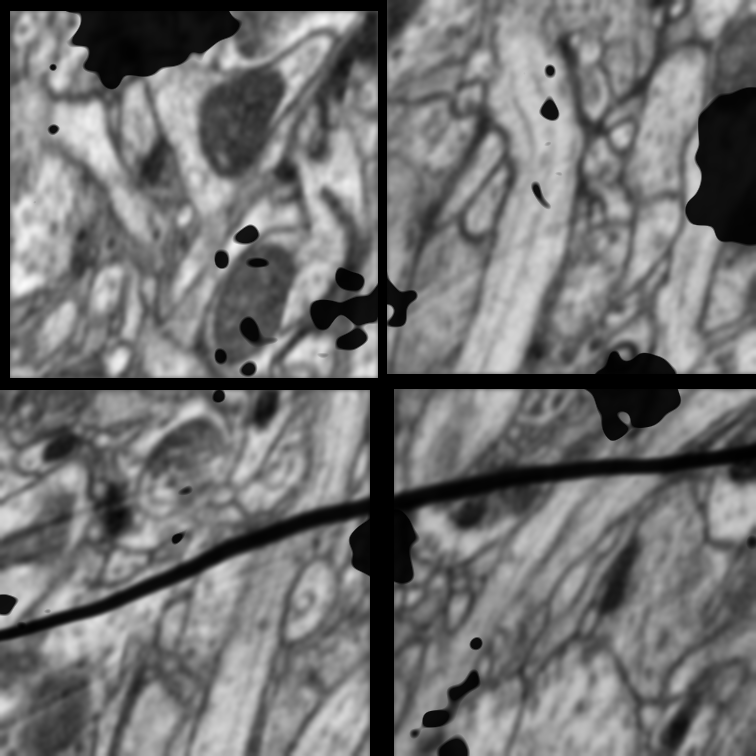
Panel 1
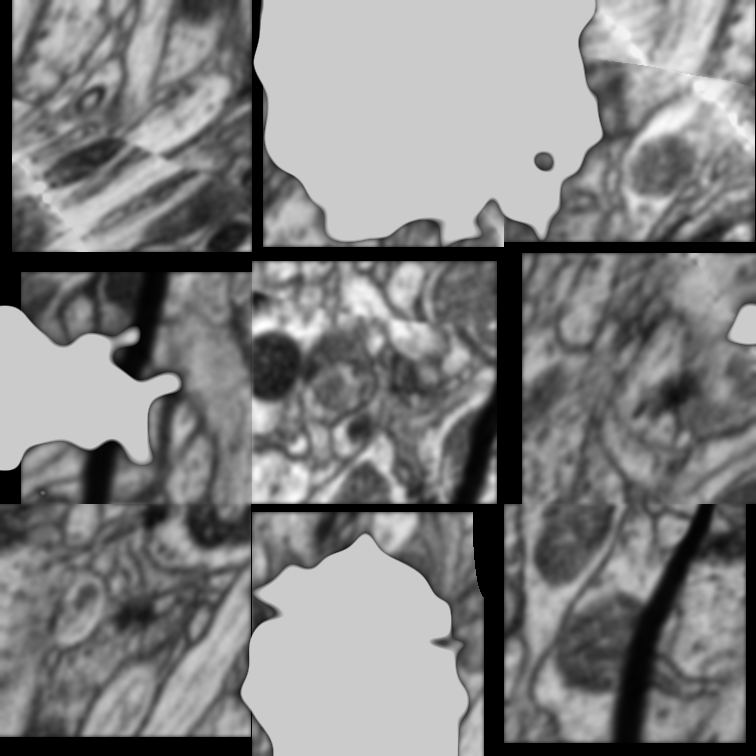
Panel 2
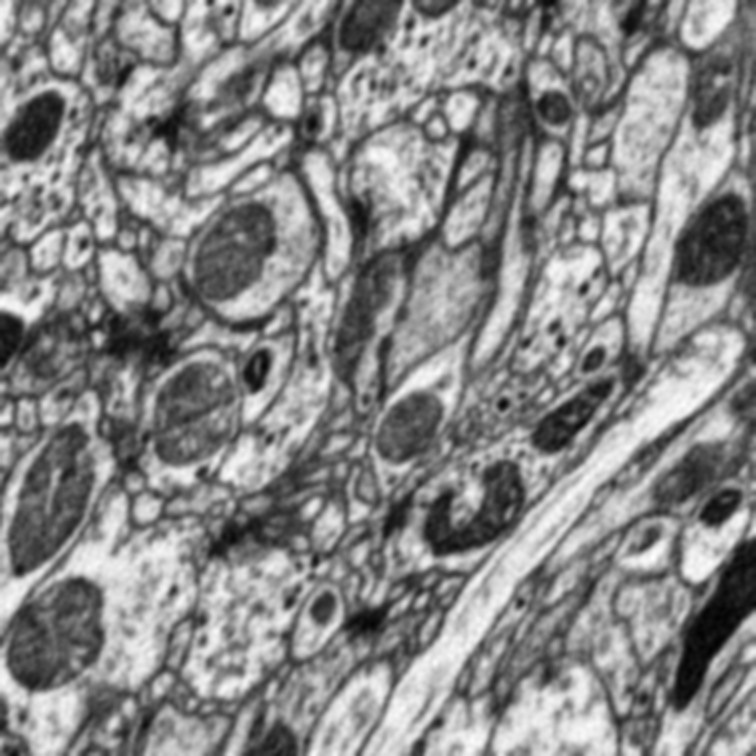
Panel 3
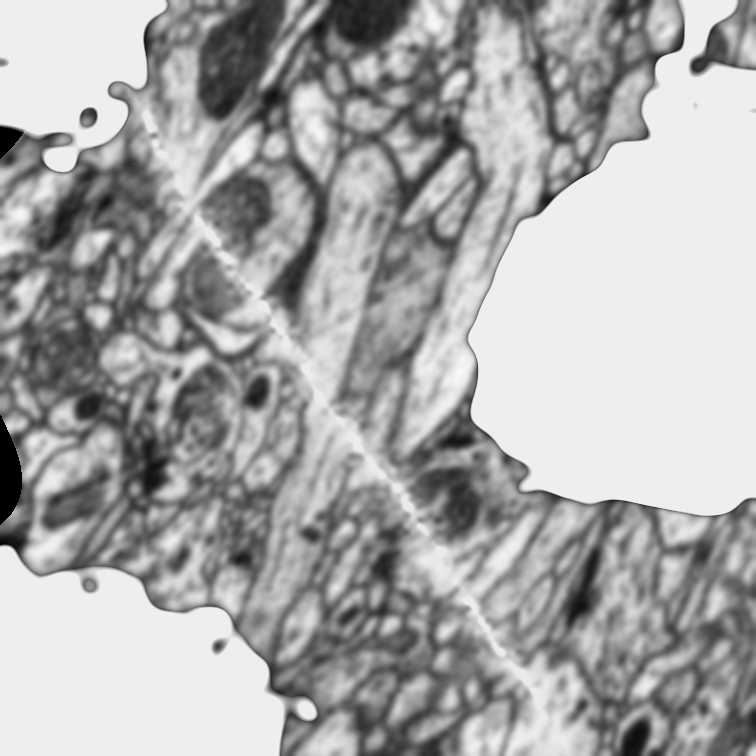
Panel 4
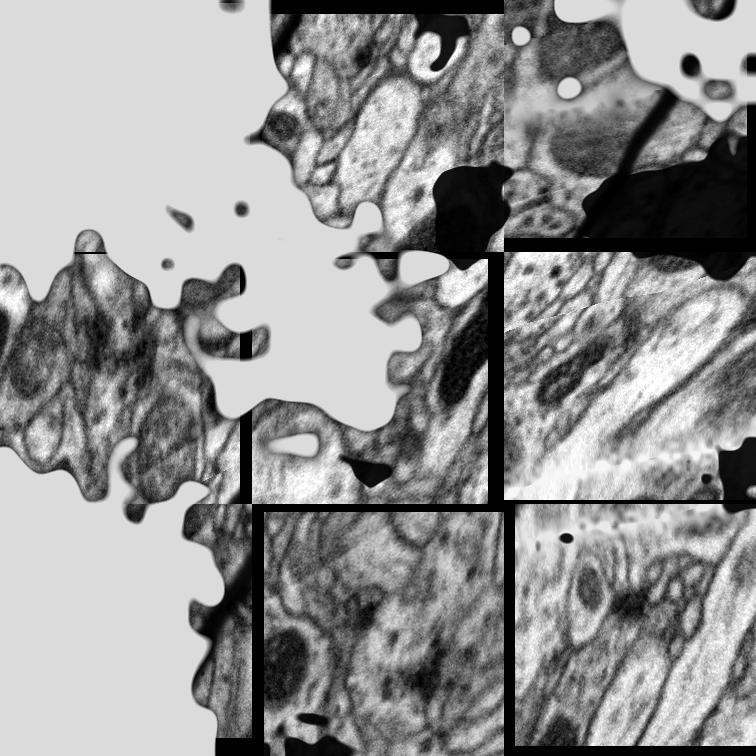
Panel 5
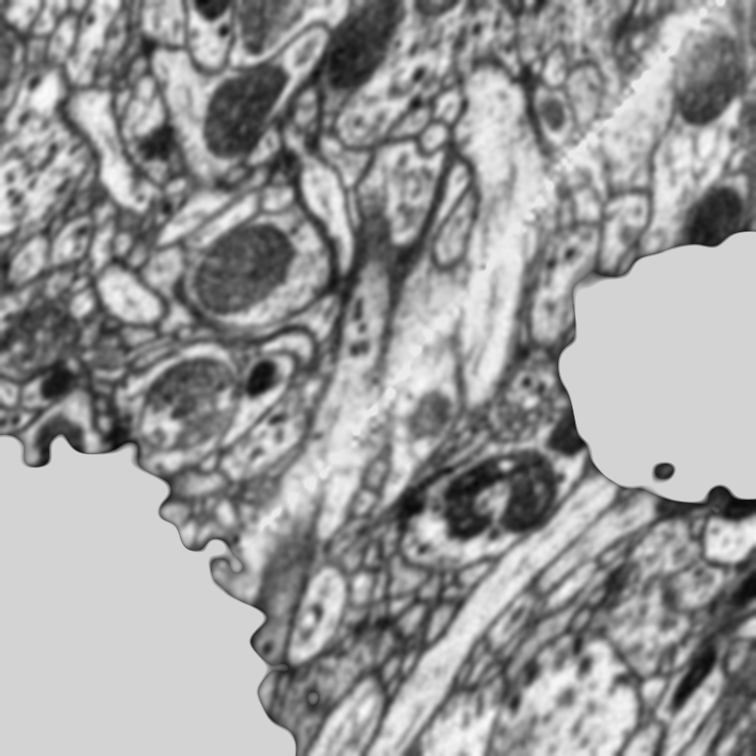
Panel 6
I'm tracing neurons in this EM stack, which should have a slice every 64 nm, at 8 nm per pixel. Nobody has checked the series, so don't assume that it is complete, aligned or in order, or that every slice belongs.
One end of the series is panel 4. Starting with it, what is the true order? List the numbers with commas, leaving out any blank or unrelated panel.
4, 1, 6, 2, 3, 5

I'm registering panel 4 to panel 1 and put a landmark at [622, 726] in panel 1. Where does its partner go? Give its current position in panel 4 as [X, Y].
[589, 729]

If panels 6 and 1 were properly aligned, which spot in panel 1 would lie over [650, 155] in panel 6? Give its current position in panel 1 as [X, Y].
[681, 152]

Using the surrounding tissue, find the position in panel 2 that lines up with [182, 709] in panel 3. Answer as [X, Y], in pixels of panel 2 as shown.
[667, 688]

